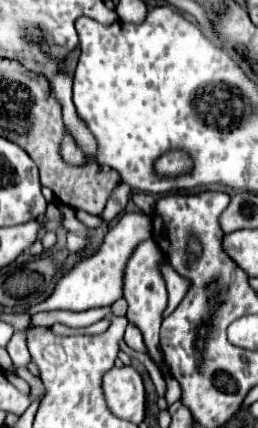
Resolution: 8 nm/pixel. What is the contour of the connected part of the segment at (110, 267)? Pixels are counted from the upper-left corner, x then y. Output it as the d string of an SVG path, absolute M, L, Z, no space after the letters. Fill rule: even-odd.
M143 212L125 214L119 220L119 224L113 226L109 230L109 234L105 236L101 250L95 256L75 264L57 282L53 296L49 296L49 300L45 300L45 304L37 304L37 308L29 308L29 314L37 314L43 310L75 310L75 312L81 312L81 310L89 310L89 308L111 306L113 302L123 298L123 274L125 274L127 260L135 252L137 244L151 238L151 232L153 232L151 230L151 218L147 214L143 214Z

